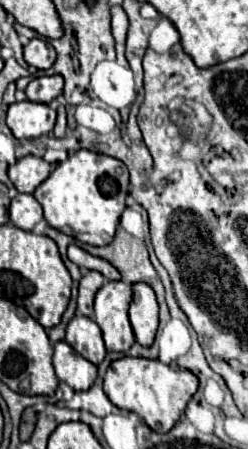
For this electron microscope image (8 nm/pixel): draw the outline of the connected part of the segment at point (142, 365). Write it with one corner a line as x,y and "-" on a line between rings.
125,356
109,364
103,384
105,384
105,394
117,408
139,414
139,418
155,432
169,432
181,418
191,396
195,394
199,380
191,370
171,368
151,358

